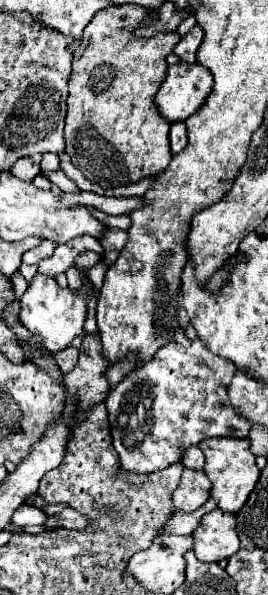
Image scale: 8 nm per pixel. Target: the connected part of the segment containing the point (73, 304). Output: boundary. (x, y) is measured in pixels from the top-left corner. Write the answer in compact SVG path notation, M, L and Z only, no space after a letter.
M36 274L20 298L20 322L26 330L36 334L42 344L52 352L60 352L68 348L76 336L84 334L84 320L86 320L86 294L94 292L92 284L80 288L80 292L72 292L70 288L60 288L54 278Z

